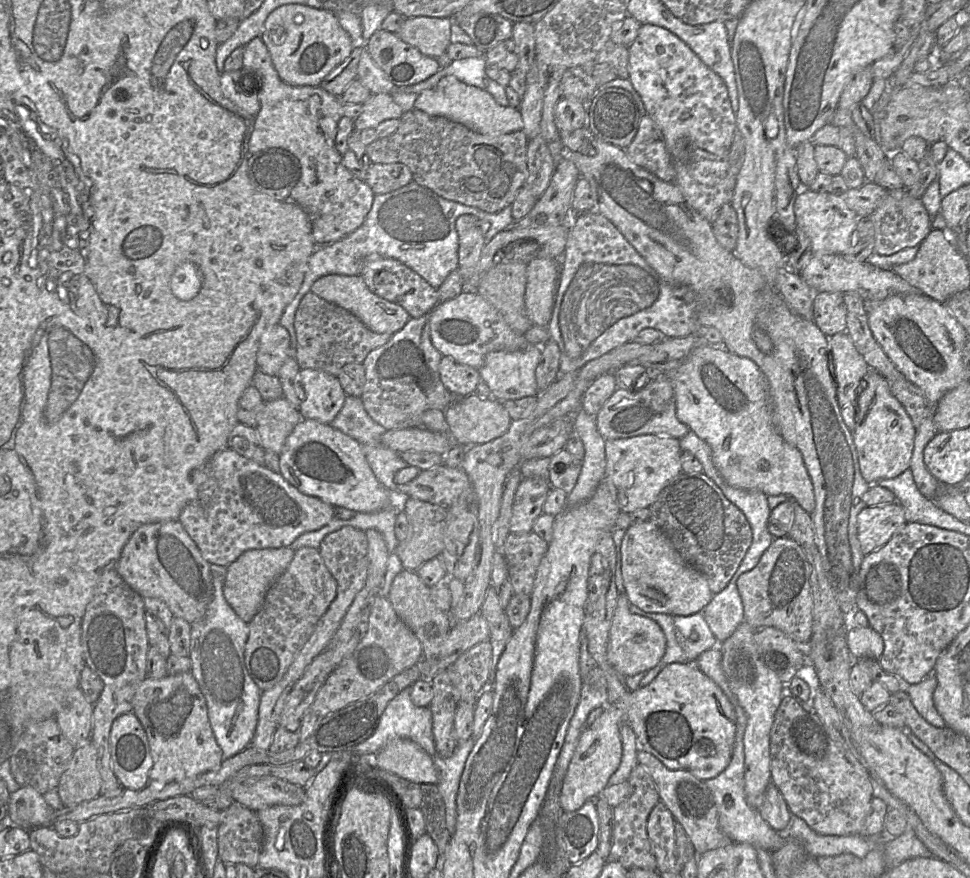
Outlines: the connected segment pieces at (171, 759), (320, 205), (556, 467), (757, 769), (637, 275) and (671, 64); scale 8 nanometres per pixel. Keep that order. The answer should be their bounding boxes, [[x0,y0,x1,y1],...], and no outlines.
[[132,671,223,782],[241,37,374,246],[548,448,582,493],[719,621,787,809],[547,210,697,374],[628,24,736,223]]

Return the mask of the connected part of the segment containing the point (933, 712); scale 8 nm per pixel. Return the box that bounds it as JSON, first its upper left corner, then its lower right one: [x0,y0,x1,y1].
[901,675,947,728]

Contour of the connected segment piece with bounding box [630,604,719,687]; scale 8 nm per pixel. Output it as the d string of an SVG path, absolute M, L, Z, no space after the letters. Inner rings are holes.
M630 604L630 612L655 621L666 637L666 651L661 660L661 663L645 673L643 679L640 681L639 687L645 687L649 685L660 673L663 666L671 663L696 665L695 661L700 654L713 647L718 647L719 642L711 632L708 624L706 623L702 615L702 612L695 613L689 616L651 613L645 612L633 604ZM692 632L697 632L699 635L696 641L691 641L689 638Z

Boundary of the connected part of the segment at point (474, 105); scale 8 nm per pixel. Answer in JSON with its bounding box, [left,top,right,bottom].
[414,75,524,135]

